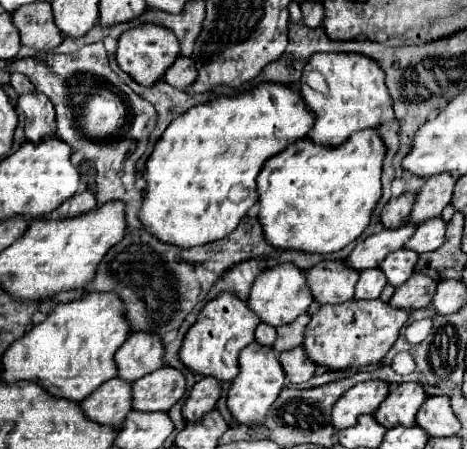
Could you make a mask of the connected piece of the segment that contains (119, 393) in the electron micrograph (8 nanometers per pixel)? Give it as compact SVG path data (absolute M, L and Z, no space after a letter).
M114 377L90 393L80 405L88 419L122 429L122 421L130 411L130 381Z

